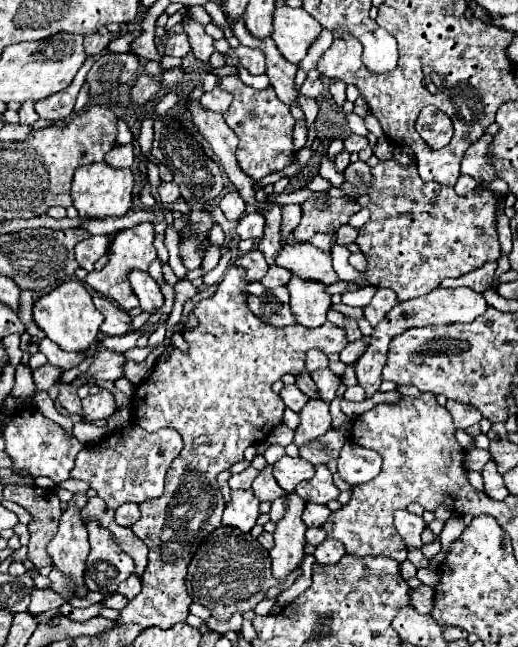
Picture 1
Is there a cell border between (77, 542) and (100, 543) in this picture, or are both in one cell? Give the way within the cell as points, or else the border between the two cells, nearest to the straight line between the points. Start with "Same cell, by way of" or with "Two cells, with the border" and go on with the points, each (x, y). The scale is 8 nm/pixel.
Two cells, with the border (86, 523), (86, 527), (88, 530), (88, 539), (90, 544), (90, 552), (87, 556), (83, 578), (86, 587), (88, 588), (88, 591)

